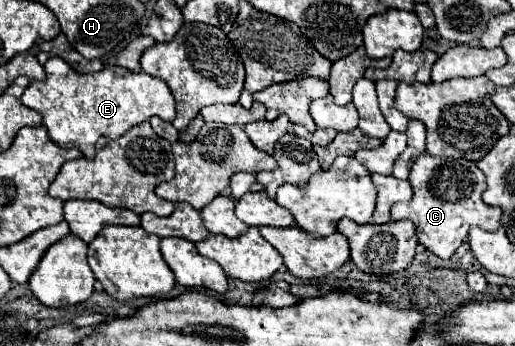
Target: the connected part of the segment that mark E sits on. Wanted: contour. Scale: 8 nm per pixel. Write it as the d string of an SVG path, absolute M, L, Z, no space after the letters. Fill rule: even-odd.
M60 57L48 59L44 71L46 79L32 81L20 101L42 115L54 143L60 147L76 147L84 157L94 157L94 145L100 137L118 139L130 127L140 125L154 115L164 121L174 121L176 109L170 89L162 79L144 71L134 73L124 67L106 65L102 71L82 77Z

